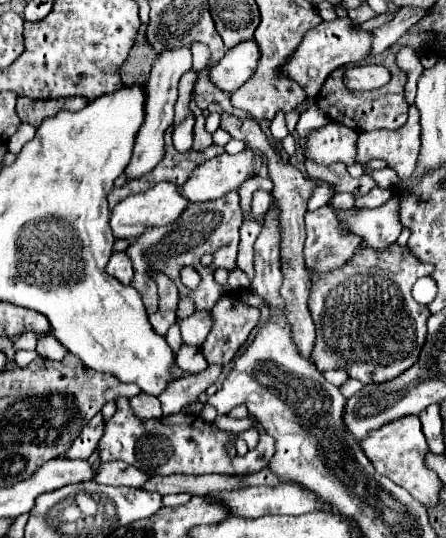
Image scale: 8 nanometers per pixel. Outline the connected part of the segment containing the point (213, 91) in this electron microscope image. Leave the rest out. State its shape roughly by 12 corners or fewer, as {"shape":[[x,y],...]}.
{"shape":[[203,70],[194,85],[196,105],[206,111],[212,101],[232,115],[250,113],[232,107],[230,93],[210,83]]}

